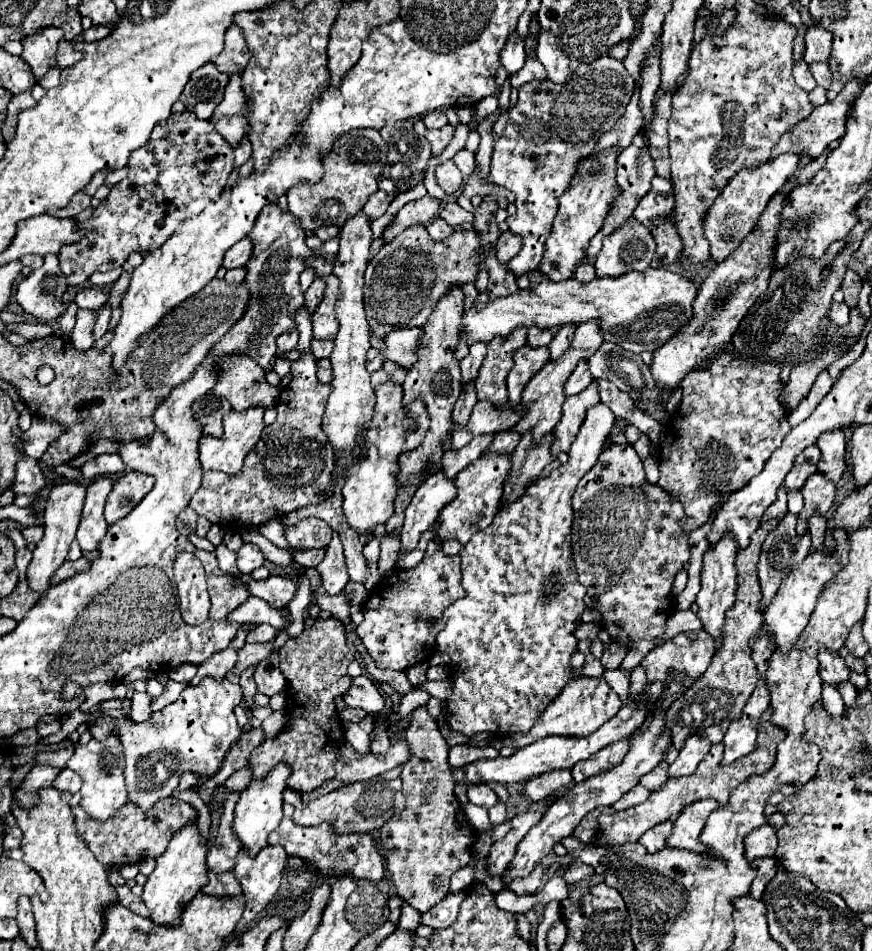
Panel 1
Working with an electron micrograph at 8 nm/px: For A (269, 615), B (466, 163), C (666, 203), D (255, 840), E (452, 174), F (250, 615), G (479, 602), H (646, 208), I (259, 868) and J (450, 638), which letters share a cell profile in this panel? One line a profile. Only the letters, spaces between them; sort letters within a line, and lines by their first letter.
A F
B
C H
D
E
G J
I

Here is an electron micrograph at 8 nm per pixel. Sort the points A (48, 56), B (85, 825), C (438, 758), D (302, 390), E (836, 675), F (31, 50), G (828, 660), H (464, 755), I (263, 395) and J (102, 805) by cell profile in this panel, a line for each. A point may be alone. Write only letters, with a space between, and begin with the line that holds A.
A F
B
C
D
E G
H
I
J

